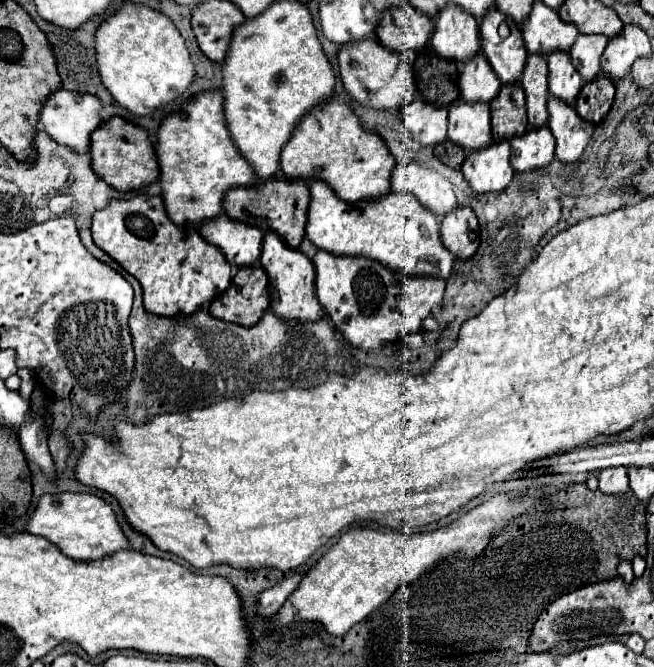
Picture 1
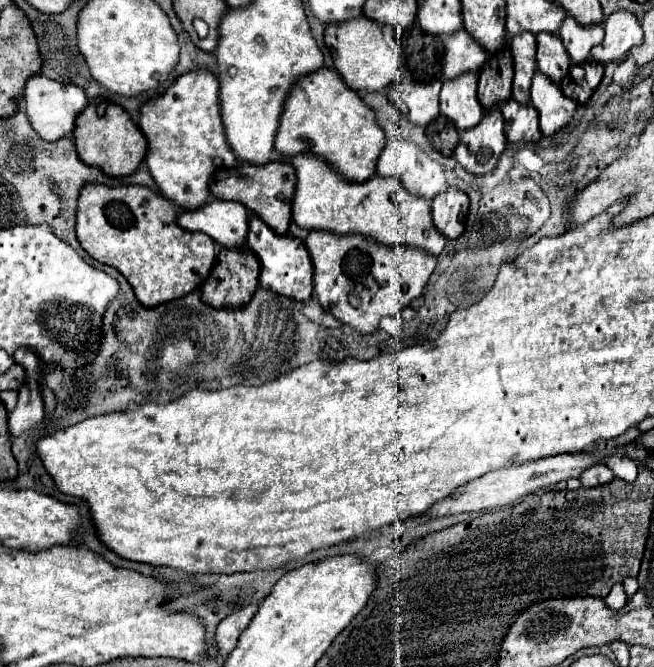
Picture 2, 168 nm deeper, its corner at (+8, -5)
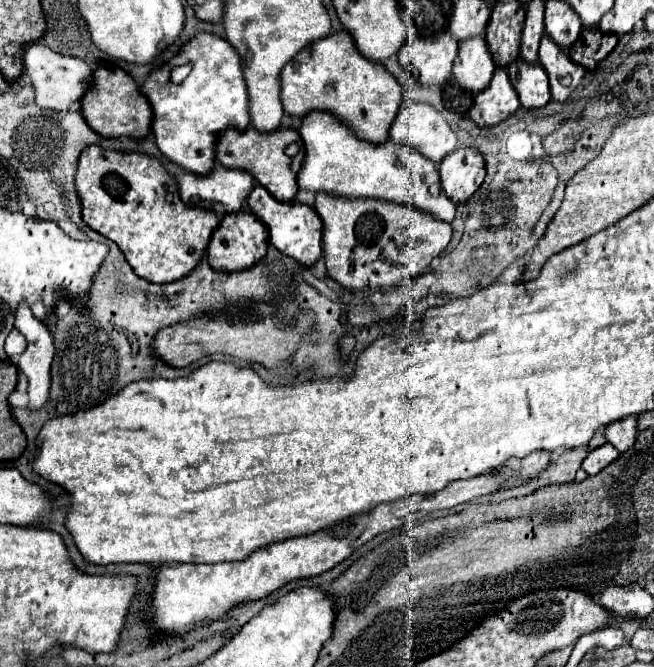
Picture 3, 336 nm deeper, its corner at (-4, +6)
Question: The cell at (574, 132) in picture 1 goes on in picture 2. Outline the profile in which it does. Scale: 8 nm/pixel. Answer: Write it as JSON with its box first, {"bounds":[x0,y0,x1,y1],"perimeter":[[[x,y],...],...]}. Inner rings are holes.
{"bounds":[530,71,576,135],"perimeter":[[[536,71],[532,77],[530,99],[540,113],[542,135],[554,135],[562,127],[566,127],[576,113],[576,101],[566,97],[560,91],[560,85],[540,71]]]}

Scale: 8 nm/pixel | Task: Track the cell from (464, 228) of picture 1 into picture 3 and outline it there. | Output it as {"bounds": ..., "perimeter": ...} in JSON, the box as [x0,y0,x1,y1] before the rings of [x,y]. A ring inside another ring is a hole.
{"bounds":[440,150,484,204],"perimeter":[[[456,150],[440,164],[442,188],[456,204],[468,202],[484,182],[484,160],[476,150]]]}

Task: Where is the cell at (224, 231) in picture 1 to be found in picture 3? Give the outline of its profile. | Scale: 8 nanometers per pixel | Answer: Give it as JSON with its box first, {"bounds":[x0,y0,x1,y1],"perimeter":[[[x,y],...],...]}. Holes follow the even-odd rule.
{"bounds":[178,166,254,218],"perimeter":[[[216,166],[208,176],[194,176],[190,172],[184,172],[178,180],[180,198],[186,206],[214,210],[220,218],[226,216],[226,214],[244,212],[248,196],[252,192],[252,186],[254,186],[254,178],[248,172],[242,172],[242,170],[236,172],[236,170],[228,170],[228,168],[222,168],[222,166]]]}

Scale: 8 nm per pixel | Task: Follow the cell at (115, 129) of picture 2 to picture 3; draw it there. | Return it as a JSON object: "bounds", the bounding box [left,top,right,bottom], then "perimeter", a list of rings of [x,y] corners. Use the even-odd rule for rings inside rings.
{"bounds":[80,66,152,140],"perimeter":[[[100,66],[94,70],[94,82],[80,100],[80,112],[88,126],[104,138],[132,138],[142,140],[152,128],[152,110],[146,96],[140,92],[136,82],[118,66]]]}

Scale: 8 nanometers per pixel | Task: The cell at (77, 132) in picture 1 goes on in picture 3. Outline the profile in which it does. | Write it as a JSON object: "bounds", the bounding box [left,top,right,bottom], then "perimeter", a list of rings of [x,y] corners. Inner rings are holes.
{"bounds":[24,42,92,112],"perimeter":[[[42,42],[26,44],[24,48],[24,72],[32,78],[32,86],[36,92],[36,104],[44,110],[56,110],[56,112],[68,112],[76,108],[78,100],[84,96],[84,92],[90,88],[92,82],[92,68],[72,56],[62,56],[44,46]]]}

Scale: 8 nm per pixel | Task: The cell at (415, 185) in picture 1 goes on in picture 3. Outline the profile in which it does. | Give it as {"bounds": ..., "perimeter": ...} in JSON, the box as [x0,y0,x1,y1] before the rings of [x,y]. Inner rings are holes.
{"bounds":[390,104,456,166],"perimeter":[[[408,104],[398,110],[390,128],[392,142],[412,144],[422,156],[440,166],[448,152],[456,150],[456,134],[428,104]]]}

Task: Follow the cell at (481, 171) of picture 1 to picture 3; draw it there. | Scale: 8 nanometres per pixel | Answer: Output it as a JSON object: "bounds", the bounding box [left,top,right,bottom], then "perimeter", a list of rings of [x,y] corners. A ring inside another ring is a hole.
{"bounds":[470,68,520,128],"perimeter":[[[496,68],[492,82],[474,98],[470,118],[480,128],[492,128],[514,116],[520,108],[516,90],[508,80],[506,68]]]}

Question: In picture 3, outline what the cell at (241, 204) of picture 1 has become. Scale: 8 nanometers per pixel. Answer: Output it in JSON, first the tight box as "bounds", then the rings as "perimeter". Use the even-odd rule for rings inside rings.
{"bounds":[216,128,304,202],"perimeter":[[[246,128],[244,132],[226,130],[216,146],[216,160],[224,168],[244,170],[256,178],[260,186],[264,186],[276,200],[292,202],[298,192],[298,172],[304,162],[304,144],[296,130],[280,128],[272,134],[260,134],[254,128]]]}

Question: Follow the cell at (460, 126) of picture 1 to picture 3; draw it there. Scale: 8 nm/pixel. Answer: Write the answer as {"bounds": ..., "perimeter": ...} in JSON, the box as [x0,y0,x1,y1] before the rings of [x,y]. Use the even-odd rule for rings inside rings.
{"bounds":[454,36,496,94],"perimeter":[[[476,36],[460,44],[460,52],[454,62],[454,80],[462,90],[472,94],[488,88],[496,66],[488,52],[484,36]]]}

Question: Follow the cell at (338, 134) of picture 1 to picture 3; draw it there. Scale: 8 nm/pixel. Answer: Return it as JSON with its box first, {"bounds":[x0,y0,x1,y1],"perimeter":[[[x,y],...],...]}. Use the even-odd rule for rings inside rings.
{"bounds":[282,34,402,144],"perimeter":[[[330,34],[300,50],[282,70],[282,104],[292,118],[304,118],[310,112],[330,112],[346,124],[360,140],[382,144],[388,138],[388,128],[400,108],[402,90],[398,82],[384,70],[360,56],[354,40],[346,34]]]}

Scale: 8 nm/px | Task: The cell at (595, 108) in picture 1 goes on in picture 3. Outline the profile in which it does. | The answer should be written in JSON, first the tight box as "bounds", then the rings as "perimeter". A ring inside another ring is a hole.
{"bounds":[568,28,618,72],"perimeter":[[[582,28],[580,38],[568,54],[576,64],[592,72],[616,48],[616,42],[618,38],[614,34],[604,34],[598,28]]]}

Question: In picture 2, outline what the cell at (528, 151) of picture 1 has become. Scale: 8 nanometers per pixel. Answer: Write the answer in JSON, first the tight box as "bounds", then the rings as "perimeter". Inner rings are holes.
{"bounds":[500,99,542,143],"perimeter":[[[508,99],[500,105],[506,119],[506,139],[510,143],[520,141],[538,141],[542,137],[538,125],[538,111],[532,105],[522,105],[514,99]]]}

